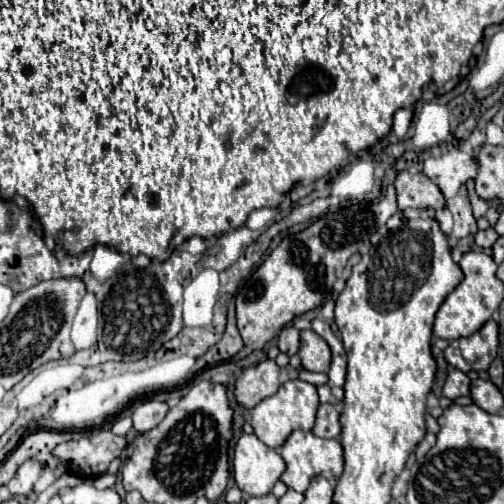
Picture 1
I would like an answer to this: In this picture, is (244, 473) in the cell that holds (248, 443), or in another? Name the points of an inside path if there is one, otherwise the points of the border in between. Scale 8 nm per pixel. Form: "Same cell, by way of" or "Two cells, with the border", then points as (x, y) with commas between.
Same cell, by way of (249, 459)

